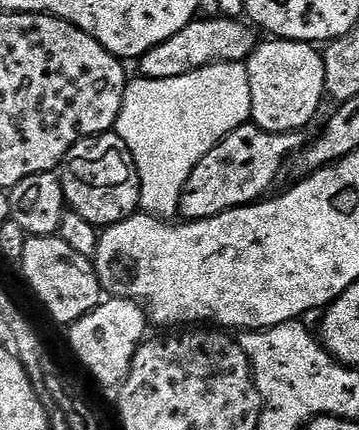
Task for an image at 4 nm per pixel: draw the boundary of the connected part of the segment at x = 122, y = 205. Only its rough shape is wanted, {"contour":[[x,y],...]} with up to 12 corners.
{"contour":[[114,132],[58,171],[70,209],[106,228],[139,210],[137,164]]}

